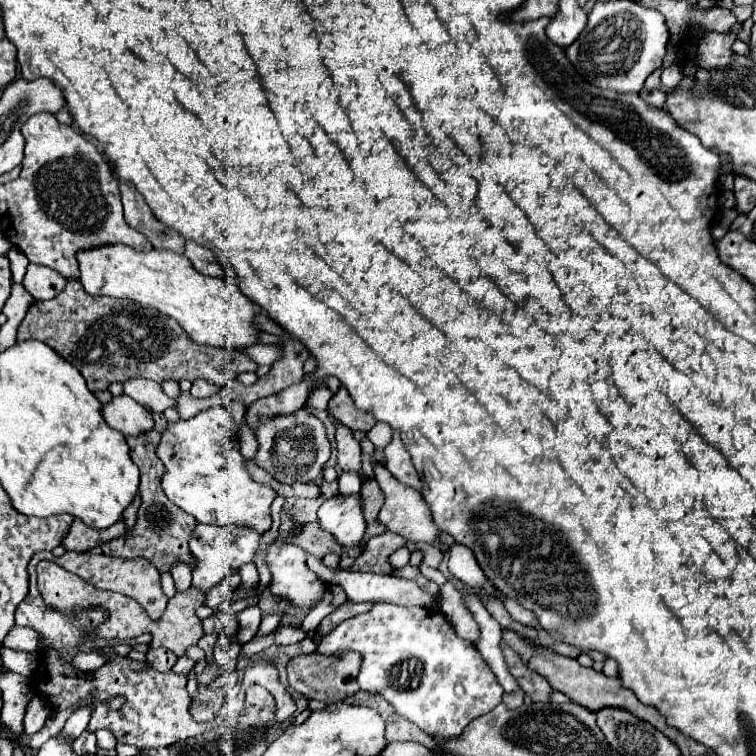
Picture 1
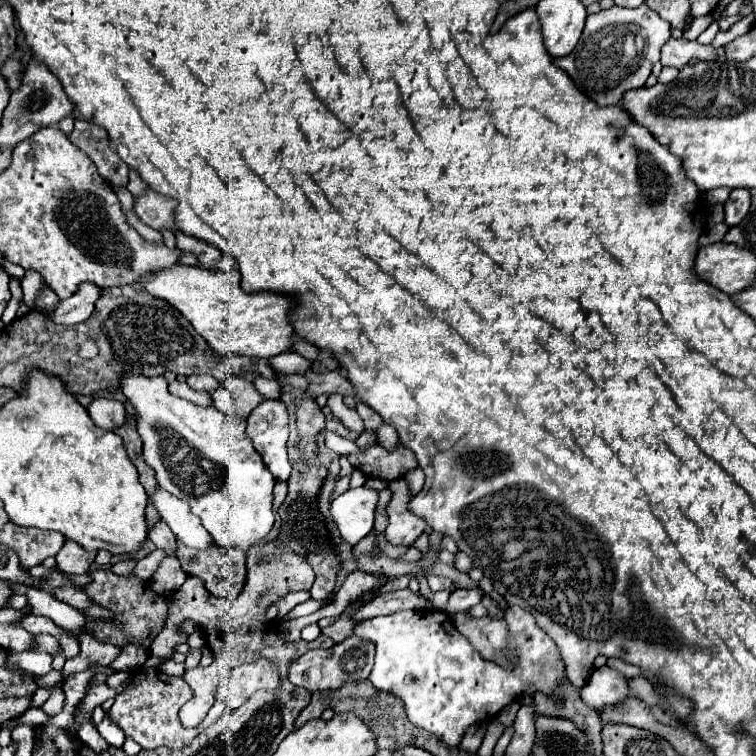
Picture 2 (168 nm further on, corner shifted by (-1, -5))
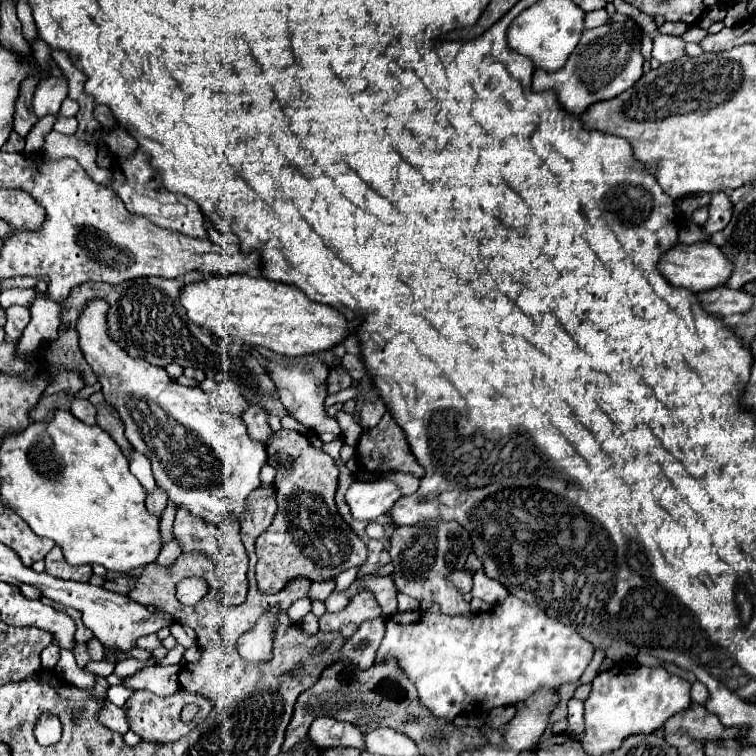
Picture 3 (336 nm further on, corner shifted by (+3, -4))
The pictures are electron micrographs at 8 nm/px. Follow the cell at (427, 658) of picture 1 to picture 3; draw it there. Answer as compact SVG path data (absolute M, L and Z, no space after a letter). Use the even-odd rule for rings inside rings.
M509 595L493 609L485 613L473 613L471 617L445 615L441 611L395 613L387 619L387 633L381 641L377 661L395 657L399 667L417 685L421 703L433 711L433 715L453 721L457 715L471 713L475 709L491 711L503 705L515 705L517 701L531 697L537 687L559 687L563 683L577 681L591 663L593 651L595 647L589 641L583 641L575 629L547 617L539 605L527 605L527 601L519 601L519 597Z

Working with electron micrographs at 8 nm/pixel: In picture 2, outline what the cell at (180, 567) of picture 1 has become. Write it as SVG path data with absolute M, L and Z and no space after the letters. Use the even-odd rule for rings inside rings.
M163 520L157 522L157 524L151 528L149 540L151 540L157 548L165 550L167 556L177 556L177 540L175 540L173 532L167 528L167 524L165 524Z

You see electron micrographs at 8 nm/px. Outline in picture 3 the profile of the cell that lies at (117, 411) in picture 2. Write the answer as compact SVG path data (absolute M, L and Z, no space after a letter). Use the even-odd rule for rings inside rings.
M73 399L71 413L87 425L95 425L95 407L87 399Z

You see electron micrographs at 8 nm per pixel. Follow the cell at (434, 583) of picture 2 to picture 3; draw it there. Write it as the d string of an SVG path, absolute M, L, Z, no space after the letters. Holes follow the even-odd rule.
M463 569L463 571L455 571L449 575L449 581L455 583L455 587L461 591L461 593L469 593L471 591L471 585L473 585L473 575Z

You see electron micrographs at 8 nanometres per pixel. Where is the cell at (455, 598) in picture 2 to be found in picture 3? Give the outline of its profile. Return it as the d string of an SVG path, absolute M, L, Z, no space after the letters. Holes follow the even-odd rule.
M477 571L473 575L473 597L479 597L491 605L499 605L509 593L507 589L503 589L503 585L499 581L491 581L483 571Z

